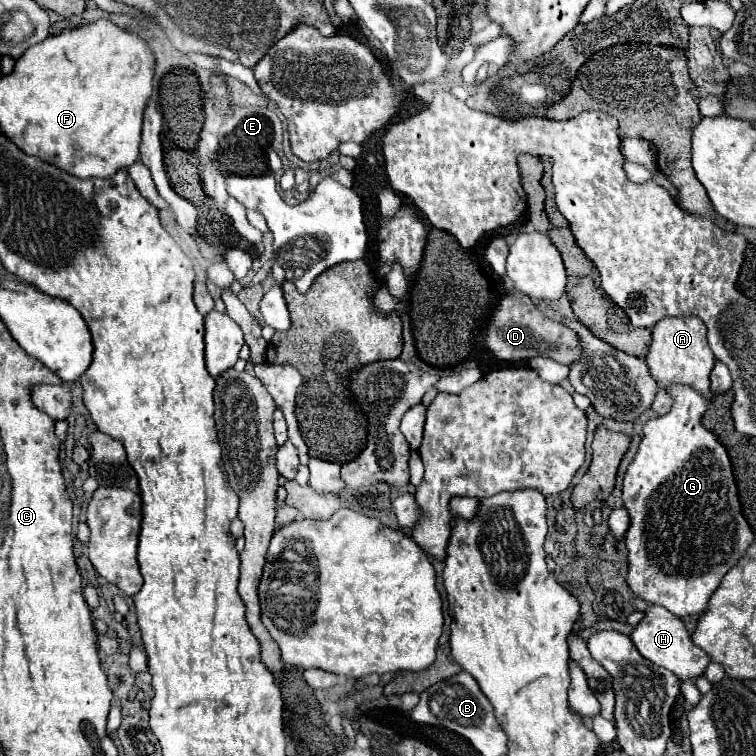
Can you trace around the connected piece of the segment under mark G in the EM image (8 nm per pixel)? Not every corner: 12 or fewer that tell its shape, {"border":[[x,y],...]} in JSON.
{"border":[[670,385],[624,473],[626,583],[684,617],[754,533],[706,397]]}

